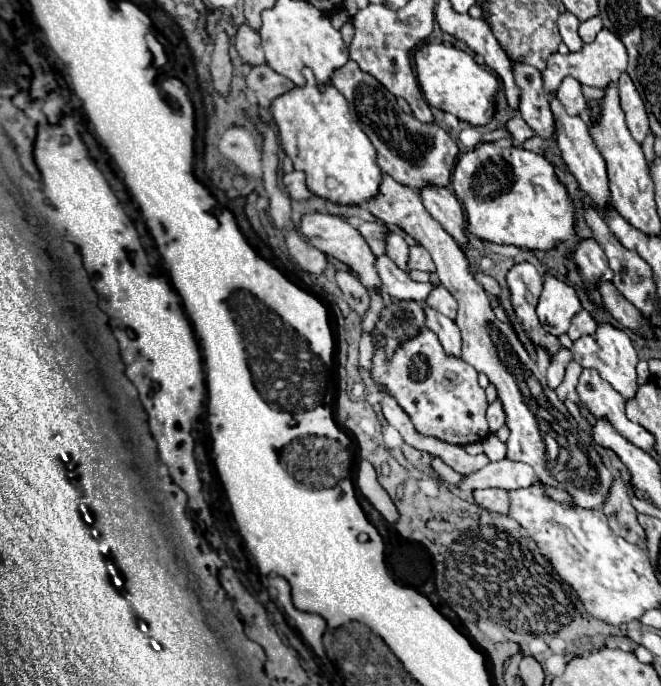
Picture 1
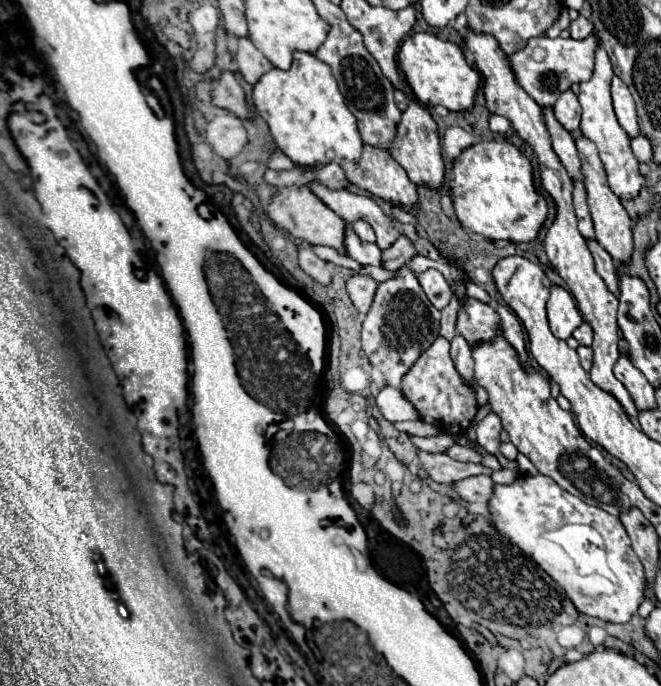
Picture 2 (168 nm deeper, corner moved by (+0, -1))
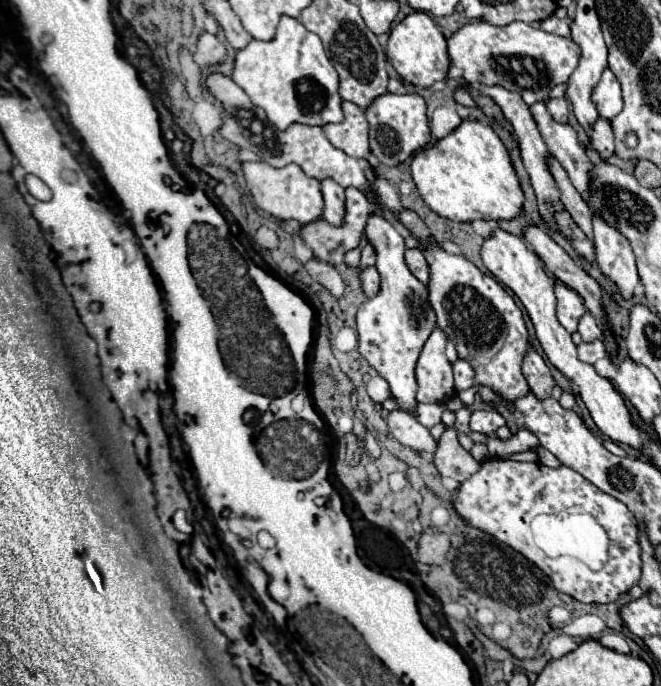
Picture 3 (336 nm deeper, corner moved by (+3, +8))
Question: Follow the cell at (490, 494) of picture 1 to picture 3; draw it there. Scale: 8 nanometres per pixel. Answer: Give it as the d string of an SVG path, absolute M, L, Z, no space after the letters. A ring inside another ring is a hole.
M446 427L438 441L438 449L434 451L434 465L438 467L440 475L452 477L458 483L466 481L480 469L480 463L460 445L458 431L454 427Z

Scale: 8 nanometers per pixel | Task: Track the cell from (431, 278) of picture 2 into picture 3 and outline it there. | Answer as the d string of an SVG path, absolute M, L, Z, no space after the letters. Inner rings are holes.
M406 249L404 259L406 259L406 265L408 265L408 269L412 271L412 275L414 275L416 279L420 279L422 283L428 283L430 273L428 273L428 263L426 263L422 251L420 251L420 249Z

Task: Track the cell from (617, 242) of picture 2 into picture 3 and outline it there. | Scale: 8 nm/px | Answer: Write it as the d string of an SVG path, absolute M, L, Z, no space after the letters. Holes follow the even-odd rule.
M592 217L594 225L594 243L596 243L596 261L606 279L610 279L622 293L624 299L632 299L636 285L640 283L636 261L628 239L604 223L600 217Z

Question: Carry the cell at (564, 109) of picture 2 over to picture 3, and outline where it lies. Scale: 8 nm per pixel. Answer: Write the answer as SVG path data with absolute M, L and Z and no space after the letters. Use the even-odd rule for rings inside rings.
M564 97L560 99L550 99L548 101L548 113L552 115L552 119L556 119L558 123L566 123L568 121L568 101Z

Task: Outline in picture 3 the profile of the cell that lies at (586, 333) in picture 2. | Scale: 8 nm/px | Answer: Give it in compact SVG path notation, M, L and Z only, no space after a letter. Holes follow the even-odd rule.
M586 313L586 315L580 319L580 323L578 323L578 333L582 335L582 341L584 341L584 343L602 339L602 329L596 325L592 313Z

